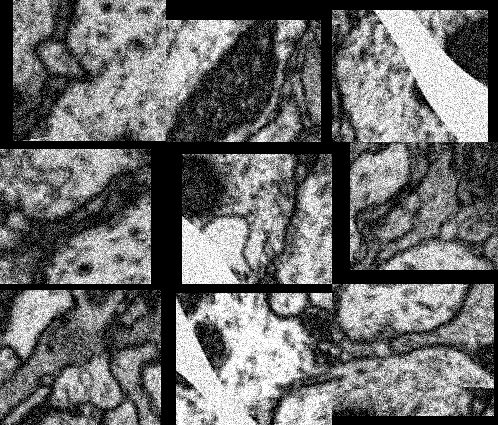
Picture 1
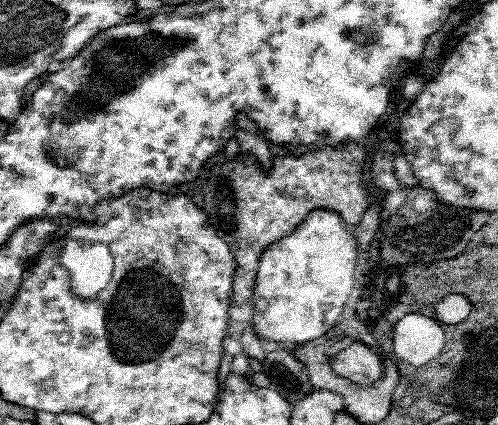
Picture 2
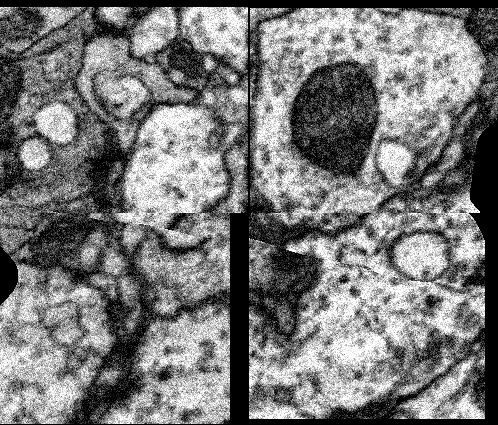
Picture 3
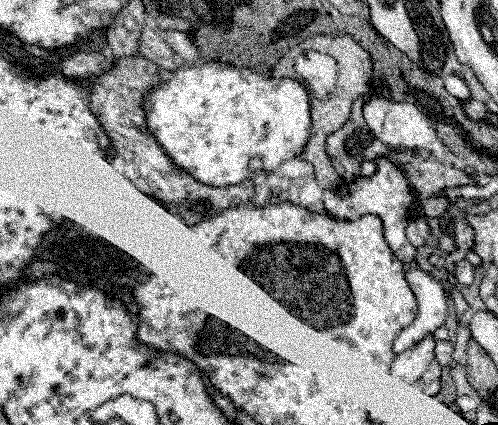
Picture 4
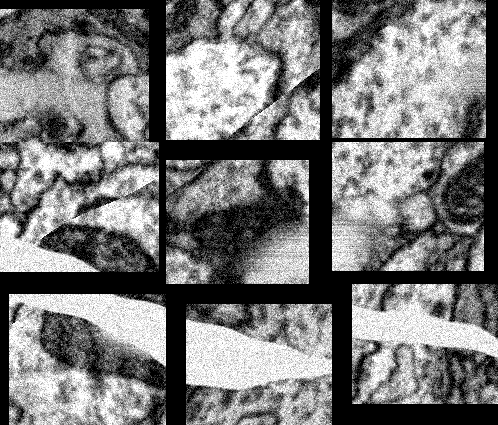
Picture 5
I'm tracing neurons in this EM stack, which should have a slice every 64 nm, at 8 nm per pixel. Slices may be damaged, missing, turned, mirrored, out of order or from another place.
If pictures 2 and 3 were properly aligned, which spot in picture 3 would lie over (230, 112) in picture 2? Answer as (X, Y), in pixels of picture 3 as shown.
(296, 322)

